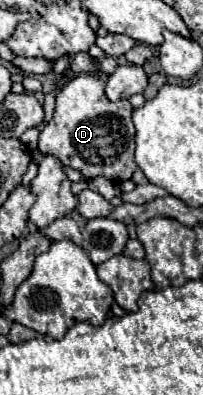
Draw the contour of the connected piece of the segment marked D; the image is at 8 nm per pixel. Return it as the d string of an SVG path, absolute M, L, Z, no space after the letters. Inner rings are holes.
M79 73L75 79L63 85L63 89L55 97L55 115L47 123L47 127L39 133L39 151L47 155L55 155L63 165L69 165L77 169L87 181L95 177L105 177L109 181L127 181L131 179L133 171L137 169L133 161L133 149L135 149L135 127L131 121L131 105L129 101L109 101L105 95L105 83L99 75L91 73Z

